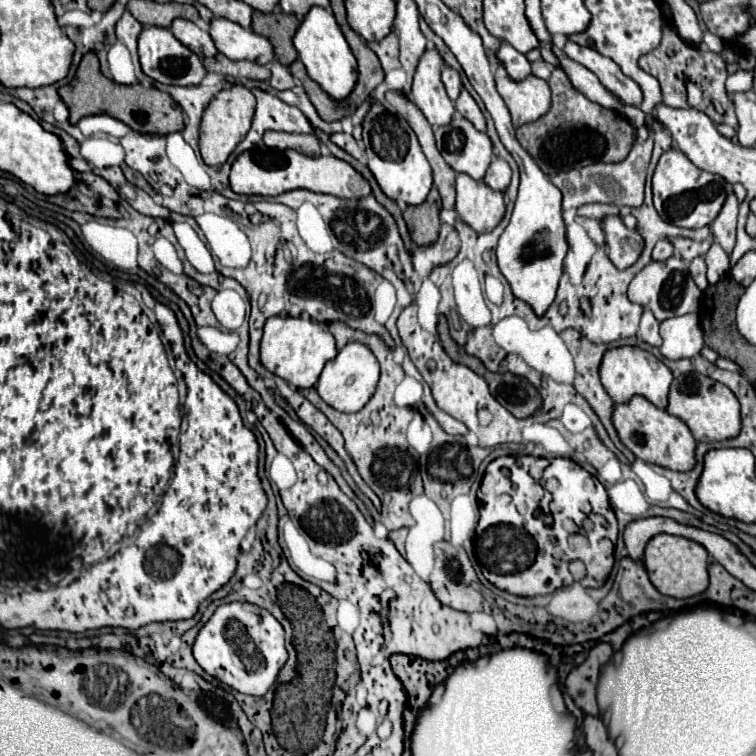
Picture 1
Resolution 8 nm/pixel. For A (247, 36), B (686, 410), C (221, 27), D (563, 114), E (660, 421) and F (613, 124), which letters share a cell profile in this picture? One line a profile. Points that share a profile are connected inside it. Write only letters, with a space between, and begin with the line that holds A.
A C
B
D F
E

